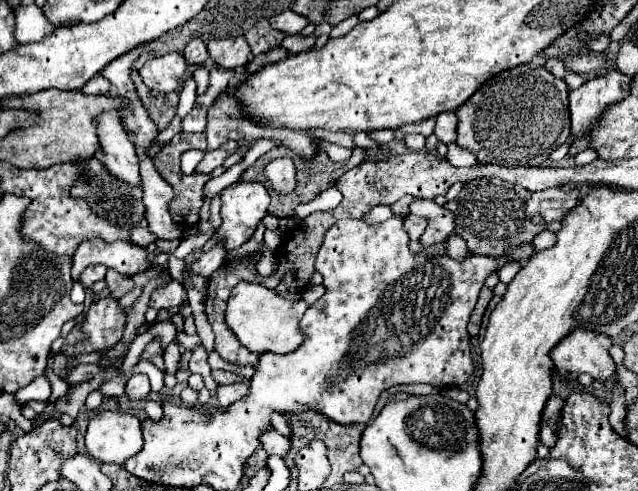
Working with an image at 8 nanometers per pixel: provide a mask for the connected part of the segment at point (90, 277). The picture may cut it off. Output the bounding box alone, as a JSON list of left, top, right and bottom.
[79,265,107,287]

